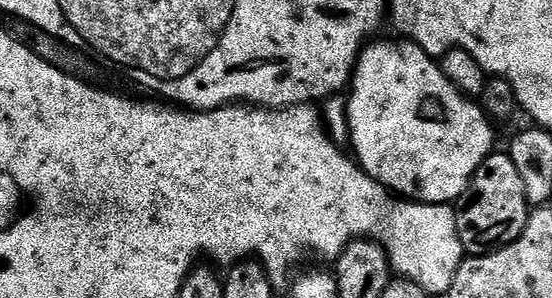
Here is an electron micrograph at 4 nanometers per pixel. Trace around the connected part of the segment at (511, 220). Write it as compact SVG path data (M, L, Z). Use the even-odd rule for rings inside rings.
M493 153L485 157L480 168L472 175L472 183L456 211L458 237L469 256L487 255L514 242L522 229L526 229L529 214L526 185L522 185L522 176L511 154Z

